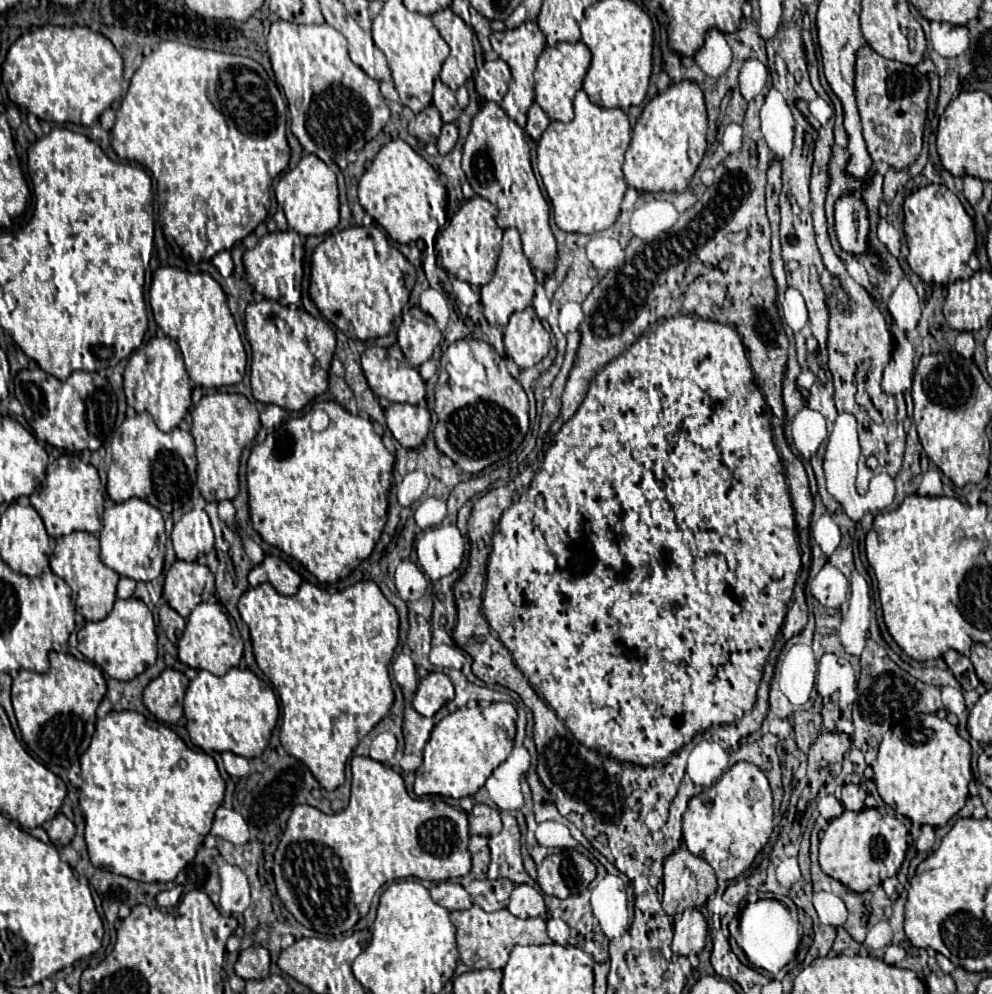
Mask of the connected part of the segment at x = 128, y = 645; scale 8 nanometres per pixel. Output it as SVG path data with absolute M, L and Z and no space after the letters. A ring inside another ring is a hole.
M140 598L116 600L114 610L98 622L86 622L78 632L78 650L116 680L132 680L156 662L156 624Z

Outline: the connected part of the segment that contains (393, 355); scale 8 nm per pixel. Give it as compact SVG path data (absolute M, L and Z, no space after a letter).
M380 346L366 348L366 352L362 354L362 370L366 374L370 390L378 398L386 398L390 402L402 402L402 404L418 404L426 396L424 380L420 378L418 370L412 368L406 362L402 350L396 348L396 346L390 346L390 348L380 348Z

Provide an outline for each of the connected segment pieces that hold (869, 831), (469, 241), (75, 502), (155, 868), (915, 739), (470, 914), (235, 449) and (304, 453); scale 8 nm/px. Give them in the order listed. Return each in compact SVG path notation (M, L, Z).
M864 808L860 812L844 810L834 818L820 838L820 868L840 880L854 892L866 892L870 886L896 876L908 848L908 828L880 808Z
M474 196L466 200L462 208L452 216L450 224L438 232L436 238L438 262L450 276L464 280L472 286L484 286L492 280L502 242L502 230L496 224L496 212L498 208L490 204L486 198Z
M64 454L48 466L46 486L30 496L30 504L42 516L44 526L52 538L60 538L76 530L86 530L92 534L102 530L104 486L100 484L98 470L74 454Z
M124 710L124 712L108 712L106 718L96 722L96 732L92 736L92 742L88 746L88 750L80 756L80 766L82 766L82 788L80 788L80 808L84 812L84 820L86 820L86 844L88 844L88 854L90 854L90 862L96 868L104 868L108 872L114 874L122 874L128 878L134 878L138 882L172 882L176 878L176 874L196 856L196 850L202 846L206 834L210 832L212 820L214 820L214 812L216 808L222 804L224 798L224 780L216 768L216 762L212 756L204 754L204 752L196 752L192 748L188 748L182 738L178 738L178 734L162 724L158 724L156 728L146 724L146 718L134 710Z
M918 714L884 734L872 770L878 794L896 814L920 826L946 826L968 798L968 782L972 780L970 744L958 736L948 720L940 720L936 714Z
M474 904L468 910L452 912L450 920L458 928L456 940L458 940L460 960L472 970L504 968L508 962L508 954L518 944L550 944L552 942L546 934L546 920L544 918L522 920L522 918L510 914L506 908L502 908L498 912L484 912L480 906Z
M208 394L192 410L192 430L190 434L196 440L196 456L198 456L195 488L206 500L222 502L232 500L238 490L238 470L242 450L256 438L260 430L260 418L256 406L242 394Z
M330 400L330 402L324 402L322 408L328 412L330 416L330 426L324 430L324 432L314 432L310 428L310 420L308 416L298 416L298 418L290 418L288 422L284 422L276 432L268 434L264 442L256 444L250 452L250 458L248 458L248 494L250 494L250 516L252 516L252 524L254 528L258 530L258 534L262 536L264 542L280 548L284 554L288 556L294 556L308 572L312 572L320 582L338 582L342 578L346 578L364 558L370 556L370 552L374 550L380 534L382 534L382 528L384 528L384 522L386 522L386 510L388 510L388 490L390 490L390 476L392 476L392 470L394 470L394 454L384 446L382 438L374 432L374 426L370 420L362 418L362 416L356 416L356 414L350 414L342 404Z

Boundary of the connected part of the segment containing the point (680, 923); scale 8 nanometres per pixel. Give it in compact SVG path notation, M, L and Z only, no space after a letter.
M684 910L674 922L674 942L672 950L676 954L688 956L690 952L700 952L708 934L706 918L700 910Z

